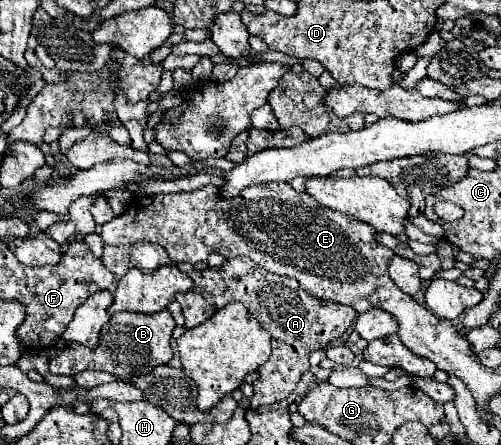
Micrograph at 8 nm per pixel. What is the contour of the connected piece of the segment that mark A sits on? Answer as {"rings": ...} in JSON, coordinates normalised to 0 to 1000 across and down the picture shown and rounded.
{"rings":[[[497,580],[449,584],[437,602],[385,607],[381,625],[389,634],[389,647],[381,647],[369,665],[353,665],[373,737],[409,724],[429,697],[445,692],[457,679],[481,679],[545,760],[545,791],[537,809],[513,831],[521,849],[505,863],[509,890],[501,894],[501,917],[545,908],[577,890],[589,876],[597,849],[621,827],[617,796],[673,769],[713,710],[705,692],[689,683],[665,683],[665,674],[633,674],[629,665],[617,665],[617,656],[609,656],[593,638],[593,629],[577,620],[537,616]]]}

